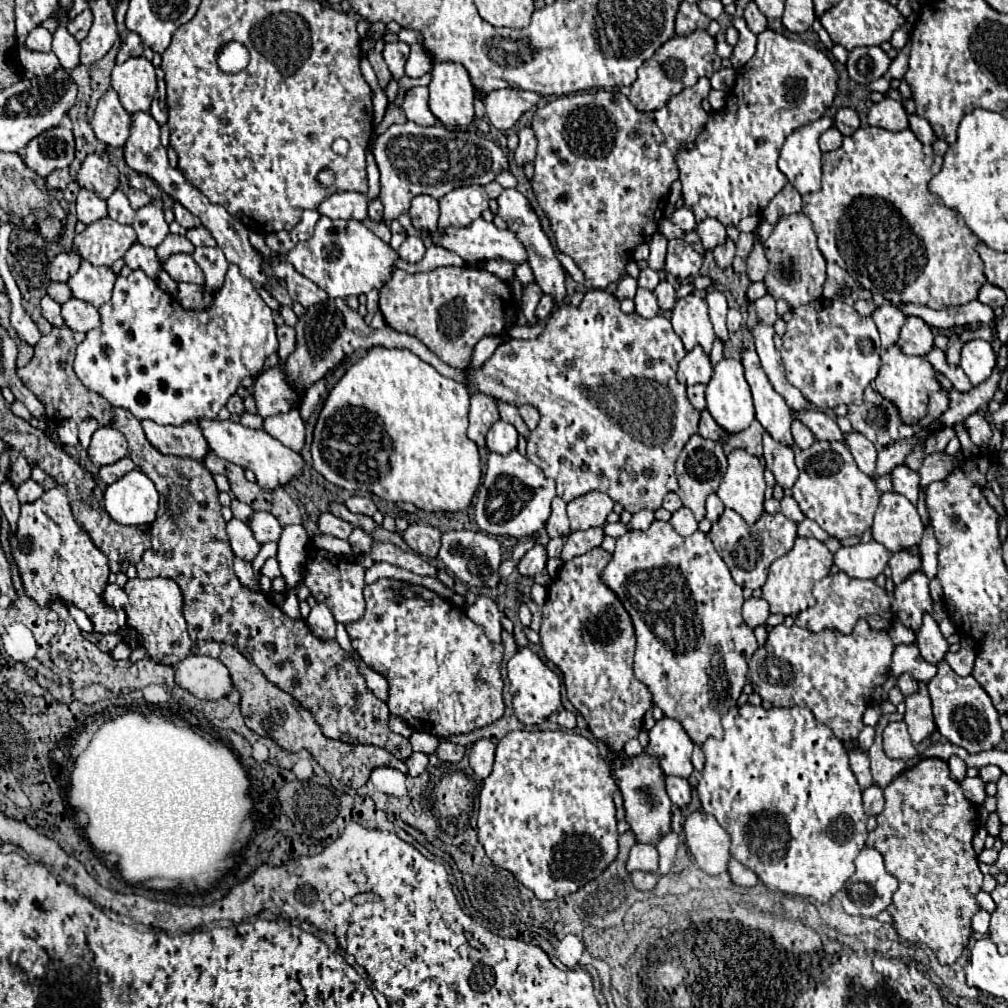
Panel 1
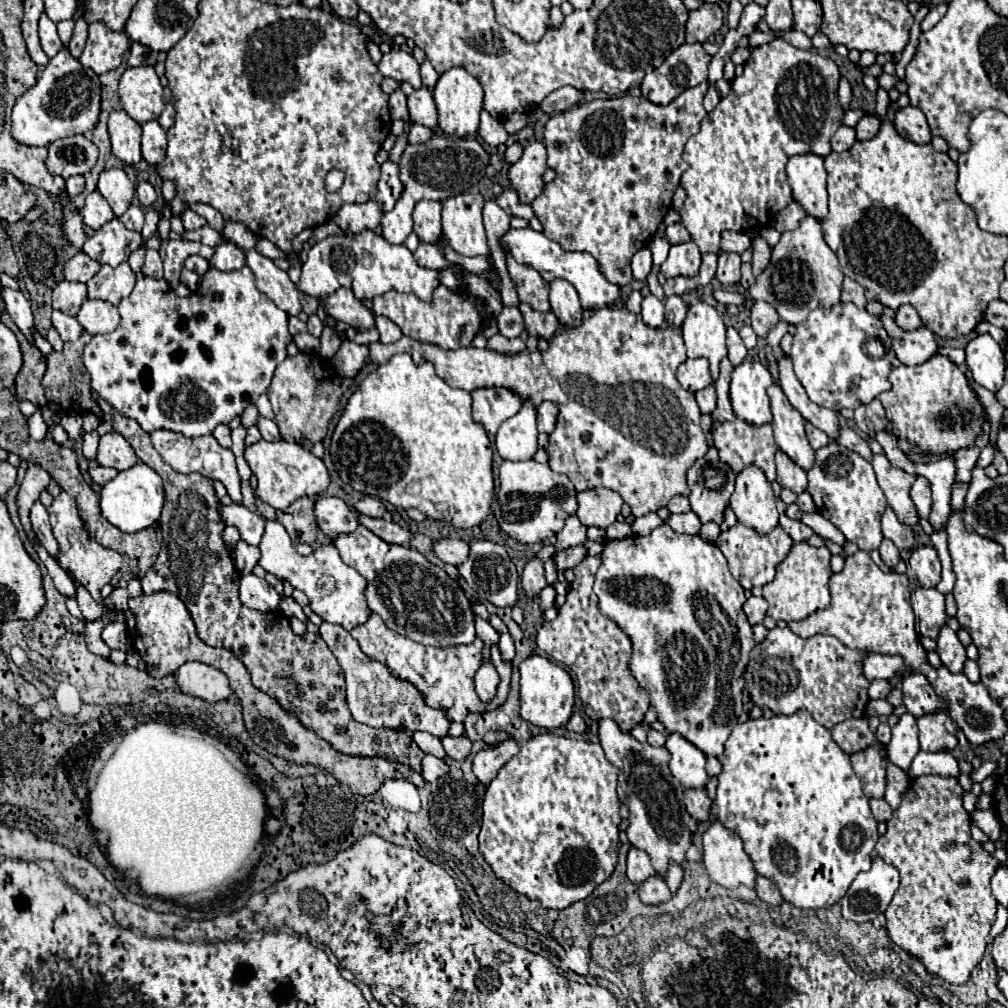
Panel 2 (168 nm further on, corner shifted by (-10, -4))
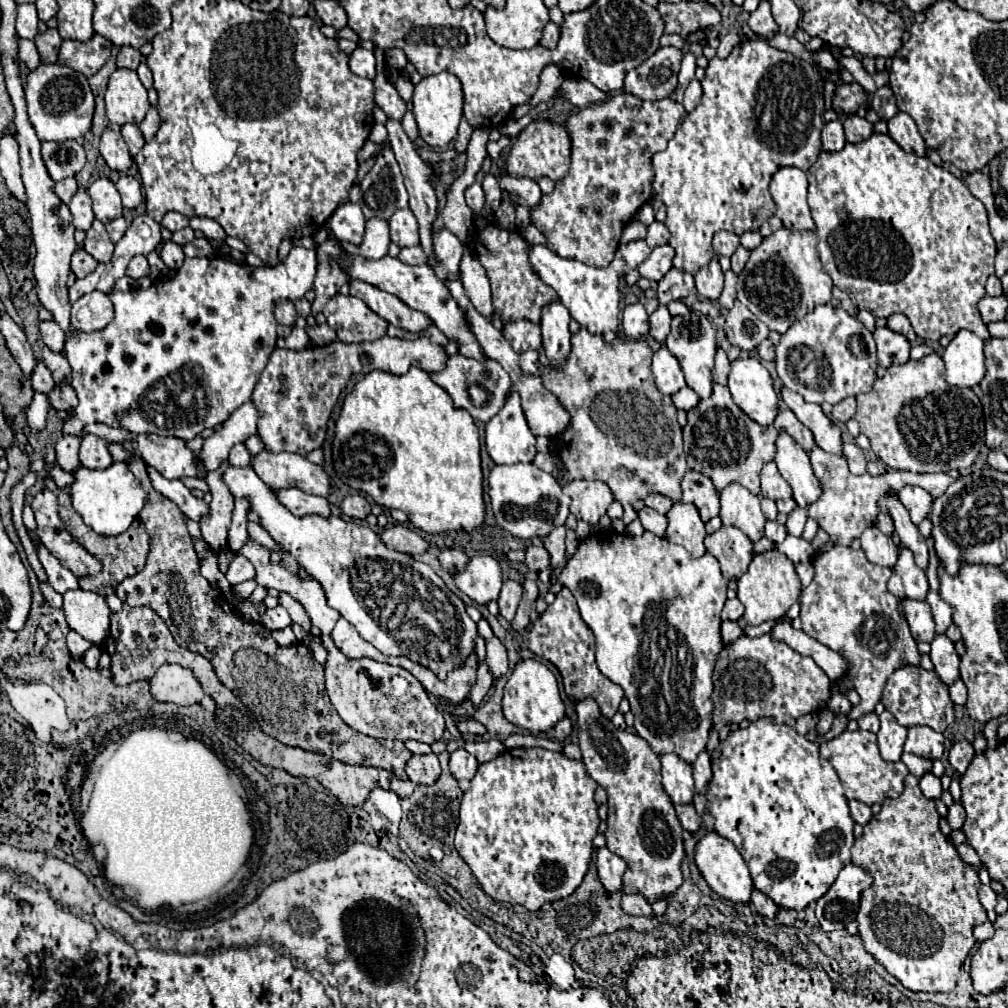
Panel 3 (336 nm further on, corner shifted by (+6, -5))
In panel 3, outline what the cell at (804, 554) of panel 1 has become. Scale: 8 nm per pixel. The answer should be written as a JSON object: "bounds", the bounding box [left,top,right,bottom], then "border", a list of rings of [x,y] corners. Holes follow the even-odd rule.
{"bounds":[738,551,800,625],"border":[[[766,551],[754,555],[748,571],[738,579],[738,599],[744,605],[744,619],[748,625],[760,625],[764,621],[778,621],[800,599],[800,579],[794,571],[794,563],[778,551]]]}

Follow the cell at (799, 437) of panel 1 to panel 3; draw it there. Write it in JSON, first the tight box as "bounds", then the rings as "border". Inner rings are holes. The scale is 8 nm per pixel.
{"bounds":[682,383,814,495],"border":[[[714,383],[712,397],[700,401],[692,411],[688,411],[688,423],[682,429],[684,433],[684,455],[688,467],[702,475],[708,475],[720,493],[730,483],[740,483],[754,495],[760,495],[760,469],[764,463],[772,461],[776,455],[776,437],[786,431],[806,453],[814,449],[812,431],[798,421],[798,417],[790,409],[780,411],[780,425],[762,427],[756,421],[748,419],[744,411],[740,411],[728,395],[728,389]]]}

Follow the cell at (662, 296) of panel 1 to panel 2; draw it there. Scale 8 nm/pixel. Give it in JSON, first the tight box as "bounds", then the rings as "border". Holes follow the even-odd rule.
{"bounds":[666,296,688,328],"border":[[[670,296],[666,300],[666,322],[670,326],[680,328],[680,324],[686,318],[686,310],[688,310],[688,306],[686,306],[686,302],[680,296]]]}

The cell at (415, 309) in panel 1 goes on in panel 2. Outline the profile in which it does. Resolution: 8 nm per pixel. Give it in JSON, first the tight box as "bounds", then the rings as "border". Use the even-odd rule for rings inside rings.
{"bounds":[372,284,488,350],"border":[[[444,284],[436,286],[430,302],[420,300],[416,294],[390,290],[382,296],[372,298],[372,310],[376,314],[390,318],[402,330],[404,336],[410,336],[418,342],[436,344],[444,350],[456,350],[462,346],[470,346],[472,340],[482,330],[484,322],[488,320],[486,302],[480,296],[470,294],[466,290],[450,290]]]}

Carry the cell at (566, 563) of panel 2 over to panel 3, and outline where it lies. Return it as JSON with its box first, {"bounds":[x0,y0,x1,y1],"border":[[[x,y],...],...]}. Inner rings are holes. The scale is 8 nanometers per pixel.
{"bounds":[524,545,550,571],"border":[[[530,545],[526,549],[526,559],[524,559],[524,565],[530,569],[530,571],[542,571],[542,569],[548,569],[550,567],[550,559],[548,559],[548,551],[544,547],[534,547]]]}

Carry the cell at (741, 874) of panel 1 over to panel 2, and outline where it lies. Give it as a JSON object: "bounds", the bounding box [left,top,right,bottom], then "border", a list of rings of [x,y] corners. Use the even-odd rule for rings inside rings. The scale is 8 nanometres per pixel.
{"bounds":[754,876,782,906],"border":[[[756,876],[756,886],[754,886],[754,890],[756,890],[758,898],[764,900],[764,902],[768,902],[768,904],[774,904],[774,906],[776,906],[776,904],[782,902],[782,896],[780,896],[776,884],[774,884],[772,880],[764,878],[764,876]]]}

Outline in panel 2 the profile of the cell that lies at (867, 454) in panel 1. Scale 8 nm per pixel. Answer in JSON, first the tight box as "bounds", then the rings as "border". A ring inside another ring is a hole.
{"bounds":[872,454,930,544],"border":[[[874,454],[872,464],[874,464],[878,484],[880,484],[882,492],[886,494],[890,508],[894,508],[896,516],[902,522],[906,522],[906,524],[910,524],[914,528],[914,532],[916,532],[916,536],[918,536],[918,540],[922,544],[930,544],[930,538],[918,526],[918,514],[916,514],[914,502],[910,500],[910,494],[908,494],[908,490],[910,490],[916,476],[906,474],[900,468],[892,468],[886,454]]]}

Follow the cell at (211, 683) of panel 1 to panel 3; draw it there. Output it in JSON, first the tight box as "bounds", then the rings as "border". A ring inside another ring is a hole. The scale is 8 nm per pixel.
{"bounds":[148,665,204,705],"border":[[[162,665],[148,683],[152,697],[160,703],[170,701],[176,705],[194,705],[204,697],[204,691],[192,671],[180,665]]]}

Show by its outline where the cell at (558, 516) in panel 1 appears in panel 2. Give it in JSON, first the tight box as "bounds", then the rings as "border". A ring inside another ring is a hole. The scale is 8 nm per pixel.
{"bounds":[556,514,586,548],"border":[[[576,514],[566,518],[564,528],[558,532],[558,540],[556,540],[556,548],[572,548],[578,544],[584,544],[586,538],[586,526],[578,520]]]}

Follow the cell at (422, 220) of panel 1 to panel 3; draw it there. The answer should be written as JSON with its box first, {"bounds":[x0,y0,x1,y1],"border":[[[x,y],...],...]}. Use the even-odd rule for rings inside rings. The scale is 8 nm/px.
{"bounds":[390,209,420,249],"border":[[[398,209],[390,219],[390,239],[400,249],[402,247],[414,247],[420,243],[418,239],[418,223],[410,209]]]}

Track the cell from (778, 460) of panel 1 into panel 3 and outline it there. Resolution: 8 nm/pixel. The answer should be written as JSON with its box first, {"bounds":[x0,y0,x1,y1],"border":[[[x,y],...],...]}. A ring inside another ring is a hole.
{"bounds":[762,461,792,501],"border":[[[774,461],[766,463],[764,469],[762,469],[762,495],[772,499],[772,501],[778,501],[778,499],[790,499],[792,497],[792,489],[790,485],[786,483],[786,479],[778,473],[778,467]]]}

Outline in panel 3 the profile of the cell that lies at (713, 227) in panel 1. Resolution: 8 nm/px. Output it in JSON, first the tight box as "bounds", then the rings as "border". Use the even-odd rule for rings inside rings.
{"bounds":[712,231,740,257],"border":[[[718,231],[714,235],[714,243],[712,245],[714,245],[714,253],[716,255],[730,257],[736,251],[736,247],[740,245],[740,237],[736,233],[732,233],[732,231]]]}

